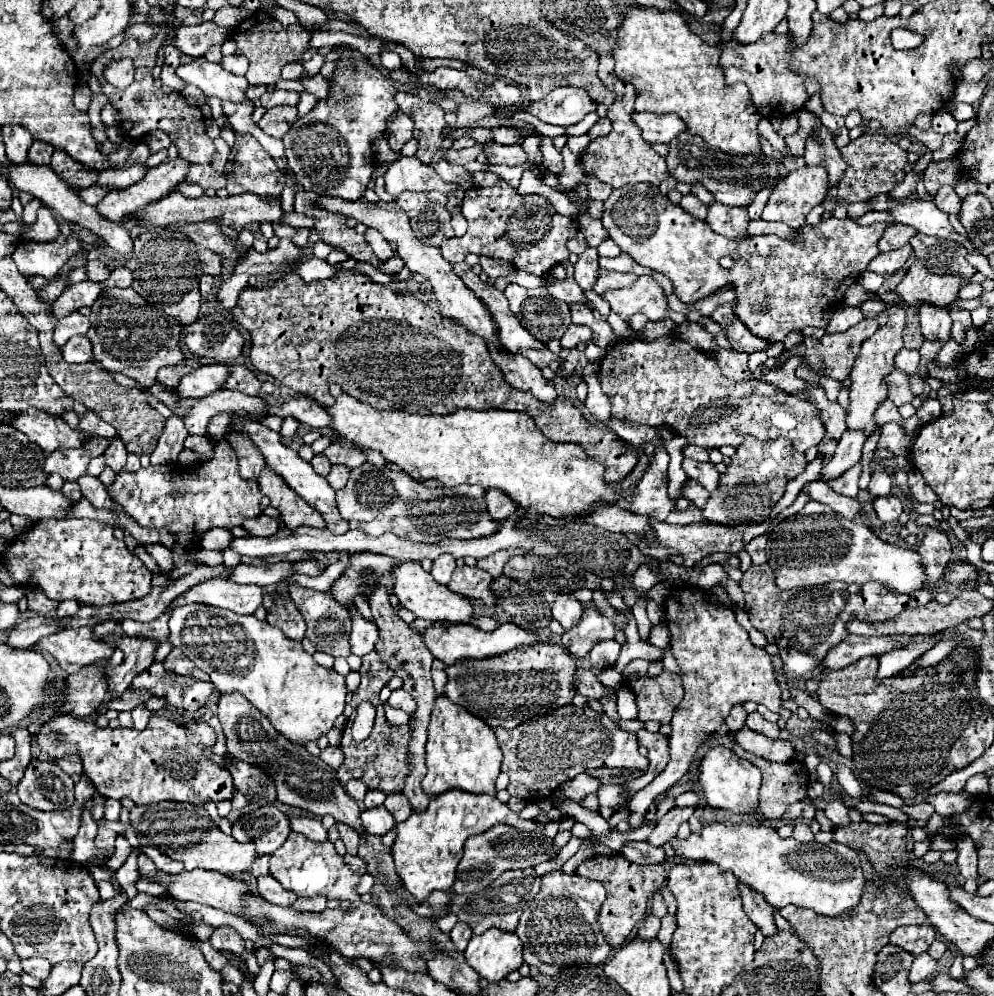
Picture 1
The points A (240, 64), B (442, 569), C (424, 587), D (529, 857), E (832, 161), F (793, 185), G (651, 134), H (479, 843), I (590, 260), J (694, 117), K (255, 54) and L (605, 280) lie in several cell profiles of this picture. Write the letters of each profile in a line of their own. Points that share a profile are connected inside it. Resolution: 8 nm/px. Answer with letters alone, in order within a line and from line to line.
A
B
C
D H
E
F
G
I
J
K
L

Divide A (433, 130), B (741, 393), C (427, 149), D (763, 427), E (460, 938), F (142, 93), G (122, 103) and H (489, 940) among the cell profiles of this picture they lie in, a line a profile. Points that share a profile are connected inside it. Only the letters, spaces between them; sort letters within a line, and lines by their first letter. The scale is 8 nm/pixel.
A C
B D
E
F G
H

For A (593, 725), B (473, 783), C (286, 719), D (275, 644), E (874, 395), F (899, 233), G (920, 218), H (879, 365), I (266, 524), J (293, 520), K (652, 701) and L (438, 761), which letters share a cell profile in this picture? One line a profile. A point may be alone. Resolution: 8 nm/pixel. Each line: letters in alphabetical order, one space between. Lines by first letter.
A
B L
C D
E H
F
G
I
J
K

